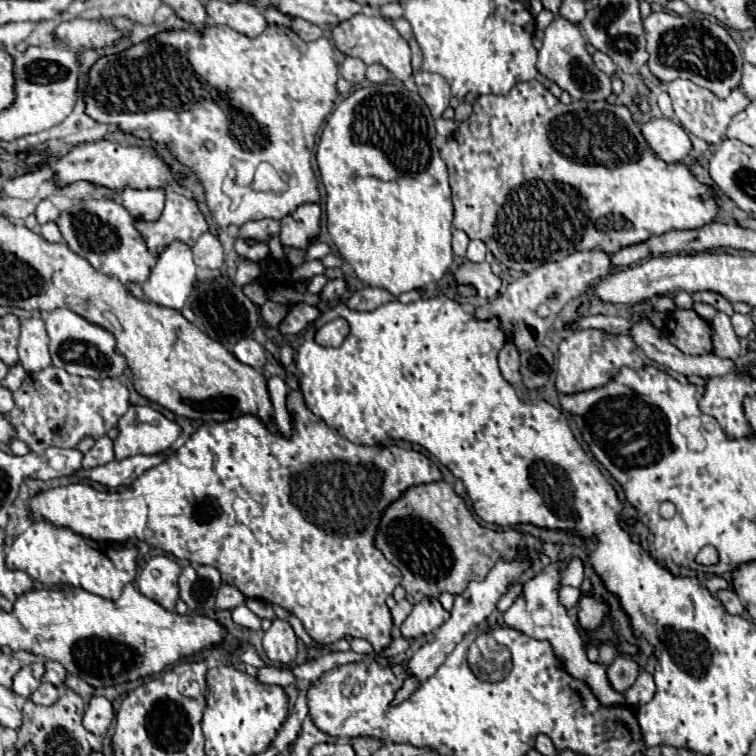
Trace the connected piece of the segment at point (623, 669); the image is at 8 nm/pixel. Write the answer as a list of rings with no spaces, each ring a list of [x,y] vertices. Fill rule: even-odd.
[[[616,657],[612,665],[606,667],[606,675],[610,679],[610,685],[618,691],[624,693],[638,677],[638,665],[630,657]]]

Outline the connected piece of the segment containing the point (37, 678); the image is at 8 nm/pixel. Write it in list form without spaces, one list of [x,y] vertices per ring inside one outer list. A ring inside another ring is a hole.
[[[32,663],[32,665],[26,665],[22,667],[16,675],[14,675],[14,681],[12,681],[12,691],[16,695],[22,695],[22,697],[30,697],[32,691],[38,689],[40,681],[42,681],[42,675],[44,675],[44,667],[42,663]]]

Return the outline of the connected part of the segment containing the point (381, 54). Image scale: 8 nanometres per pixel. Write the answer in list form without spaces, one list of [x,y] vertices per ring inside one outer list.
[[[358,13],[338,25],[332,27],[332,39],[336,43],[336,47],[350,57],[358,57],[362,59],[366,65],[372,63],[380,63],[384,65],[396,79],[406,81],[412,75],[412,67],[410,67],[410,47],[408,43],[398,35],[398,31],[394,29],[392,21],[382,19],[382,17],[370,17],[364,13]]]

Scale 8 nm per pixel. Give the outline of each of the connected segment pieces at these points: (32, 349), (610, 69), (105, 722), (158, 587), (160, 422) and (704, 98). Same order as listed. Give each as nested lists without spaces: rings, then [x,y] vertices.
[[[32,317],[32,319],[22,321],[18,353],[20,353],[20,363],[26,369],[26,373],[42,371],[52,365],[52,359],[48,353],[48,333],[42,319]]]
[[[600,51],[594,53],[594,63],[596,63],[596,67],[598,67],[600,71],[604,71],[608,77],[612,77],[612,75],[618,71],[616,63],[614,63],[608,55],[604,55],[604,53],[600,53]]]
[[[92,697],[84,713],[84,727],[94,735],[104,735],[114,719],[112,703],[106,697]]]
[[[160,555],[152,557],[144,565],[136,583],[142,595],[156,601],[164,609],[174,611],[178,601],[178,575],[180,575],[180,565],[170,557]]]
[[[130,405],[128,413],[118,421],[118,431],[118,437],[114,439],[116,461],[140,453],[166,453],[178,439],[180,425],[148,405]]]
[[[676,79],[672,83],[666,85],[666,91],[668,95],[672,97],[672,103],[674,103],[674,117],[676,121],[692,135],[704,139],[706,143],[710,145],[716,145],[724,139],[724,133],[726,133],[726,127],[730,125],[730,119],[738,113],[738,111],[744,111],[748,105],[750,105],[750,99],[748,95],[738,89],[738,91],[732,91],[726,101],[718,99],[712,91],[704,89],[704,87],[698,87],[694,85],[692,81],[686,81],[686,79]]]

